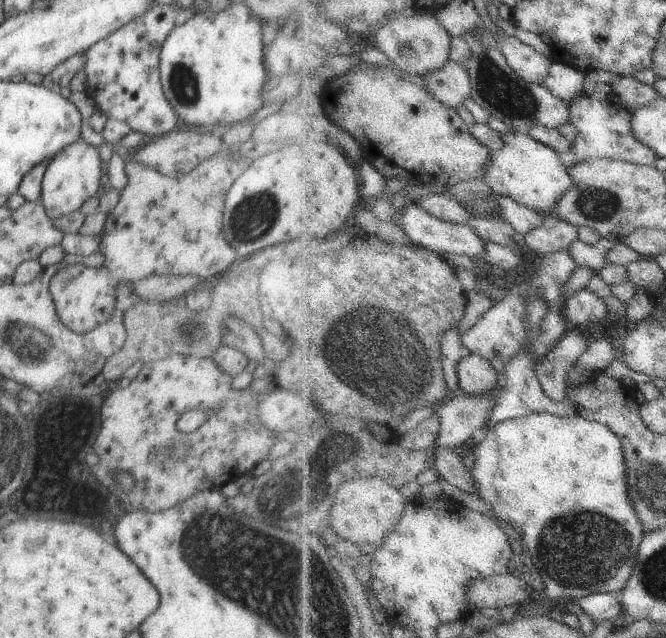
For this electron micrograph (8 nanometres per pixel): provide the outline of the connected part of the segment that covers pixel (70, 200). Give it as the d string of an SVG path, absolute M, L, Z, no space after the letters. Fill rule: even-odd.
M81 138L57 152L48 162L41 184L40 204L48 218L56 220L81 210L88 199L99 196L102 190L100 177L104 173L106 172L102 167L98 148Z

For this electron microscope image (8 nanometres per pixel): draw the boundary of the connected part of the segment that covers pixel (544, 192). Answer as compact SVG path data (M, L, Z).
M516 131L502 134L504 148L494 152L487 164L484 183L490 190L502 197L514 199L520 204L539 209L542 213L553 214L560 198L575 185L575 180L560 160L559 151L539 140L531 134Z

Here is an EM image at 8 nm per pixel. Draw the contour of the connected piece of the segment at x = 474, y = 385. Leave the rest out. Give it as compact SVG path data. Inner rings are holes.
M472 353L463 358L459 377L463 394L492 394L499 388L500 376L496 366L481 354Z

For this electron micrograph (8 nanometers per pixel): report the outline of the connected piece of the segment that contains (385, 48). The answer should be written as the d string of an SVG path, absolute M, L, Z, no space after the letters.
M417 13L410 18L393 16L376 34L378 48L402 71L426 77L442 70L451 61L453 36L436 15Z

